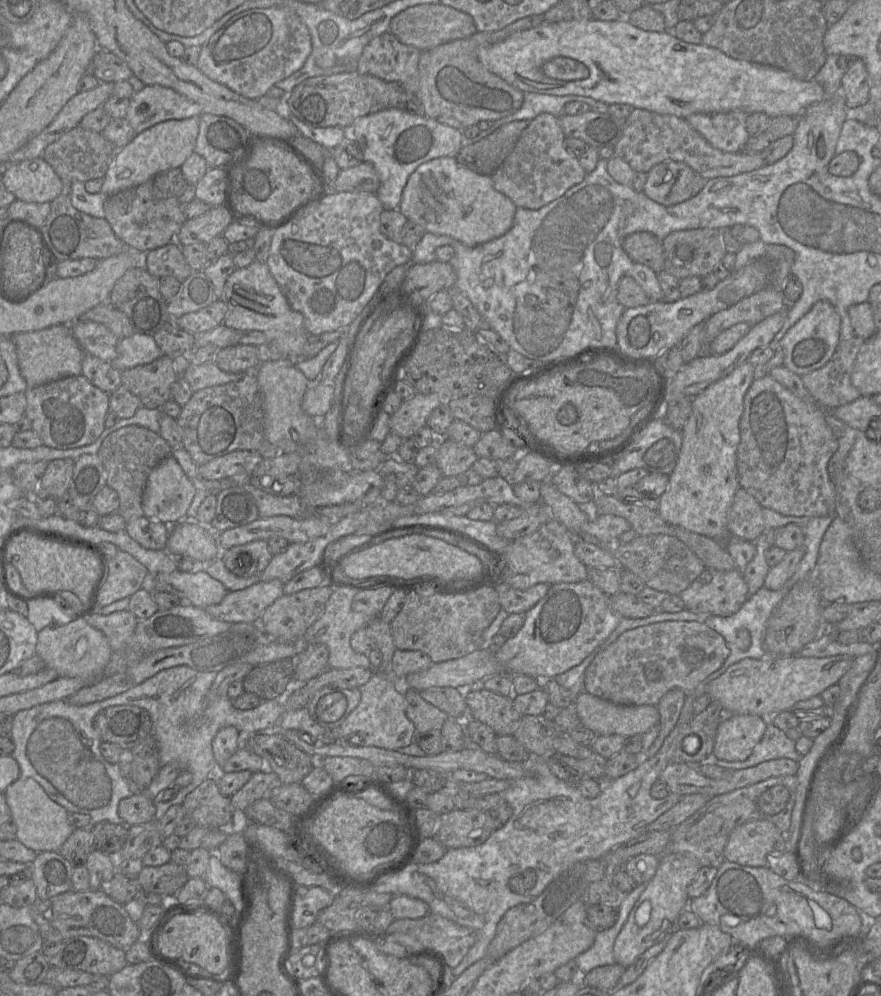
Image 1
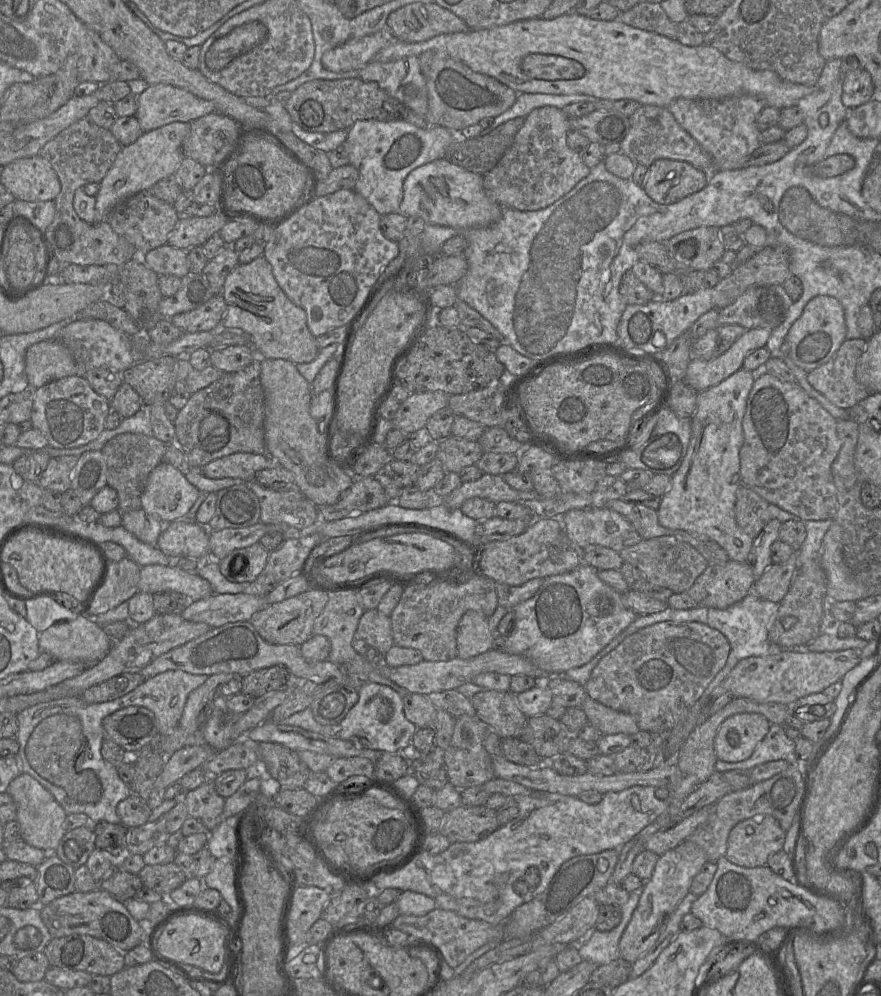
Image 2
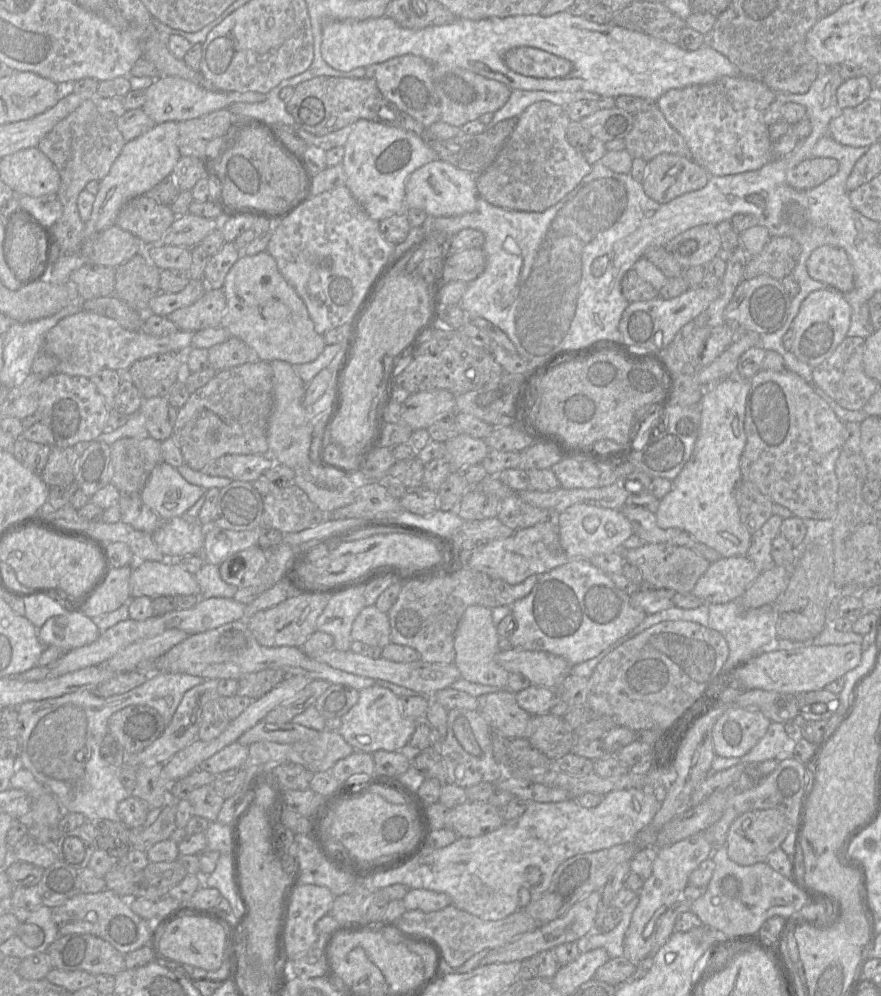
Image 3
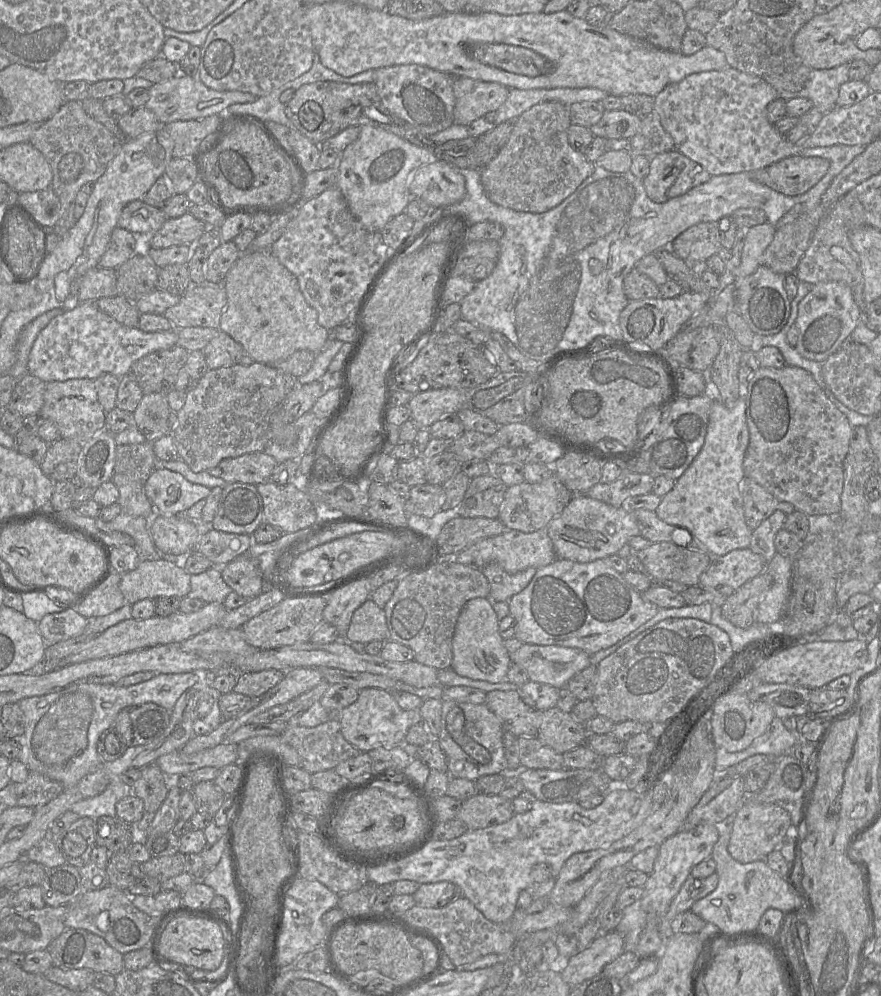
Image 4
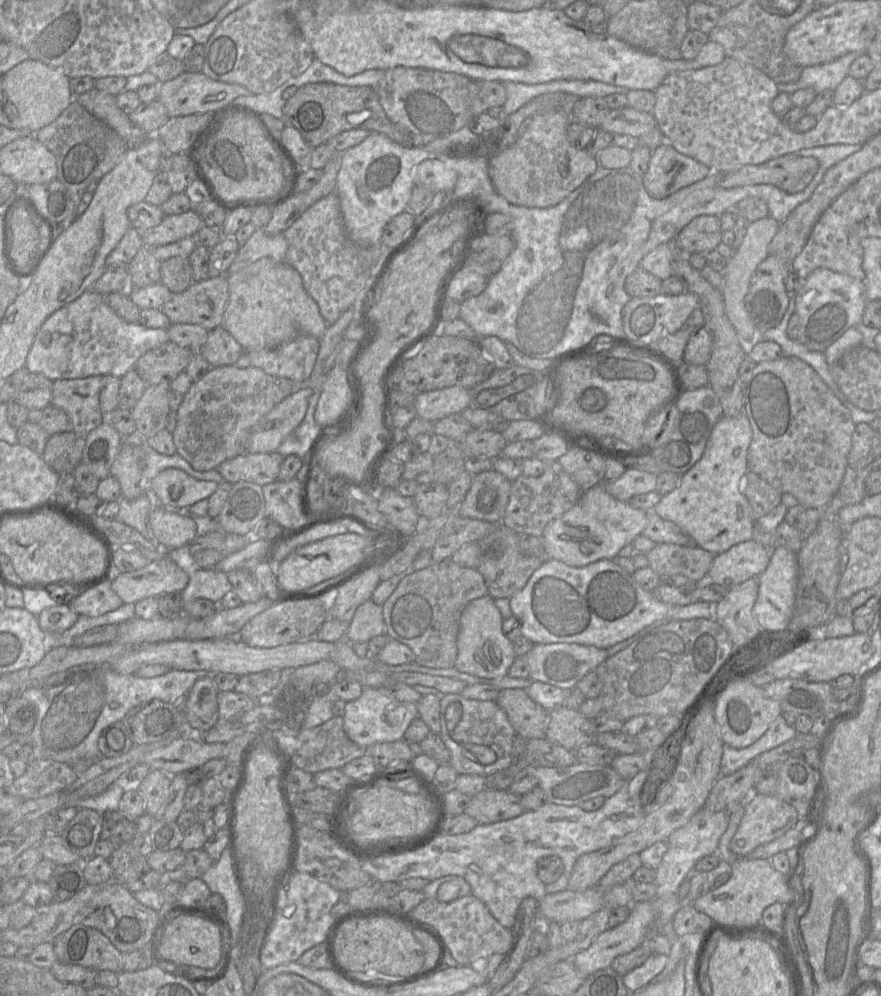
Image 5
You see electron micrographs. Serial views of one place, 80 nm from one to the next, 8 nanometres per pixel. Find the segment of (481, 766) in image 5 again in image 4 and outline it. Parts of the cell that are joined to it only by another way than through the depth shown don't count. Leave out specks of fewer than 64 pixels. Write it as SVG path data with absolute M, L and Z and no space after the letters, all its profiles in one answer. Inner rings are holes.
M442 701L441 731L438 742L447 757L450 778L475 781L479 777L507 772L503 745L504 725L484 704Z

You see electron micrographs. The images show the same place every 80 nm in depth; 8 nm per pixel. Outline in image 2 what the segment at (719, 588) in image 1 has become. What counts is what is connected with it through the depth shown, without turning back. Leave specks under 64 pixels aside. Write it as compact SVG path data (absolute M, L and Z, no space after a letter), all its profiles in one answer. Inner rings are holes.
M729 560L711 565L687 591L698 607L726 609L752 592L755 576L747 562Z

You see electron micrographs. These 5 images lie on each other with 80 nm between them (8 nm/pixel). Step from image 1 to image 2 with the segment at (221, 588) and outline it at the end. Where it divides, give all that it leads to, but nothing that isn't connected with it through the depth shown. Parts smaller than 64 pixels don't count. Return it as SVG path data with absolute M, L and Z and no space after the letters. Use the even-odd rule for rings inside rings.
M147 565L140 569L138 591L151 595L176 591L194 601L213 594L210 583L197 572L184 571L172 565Z

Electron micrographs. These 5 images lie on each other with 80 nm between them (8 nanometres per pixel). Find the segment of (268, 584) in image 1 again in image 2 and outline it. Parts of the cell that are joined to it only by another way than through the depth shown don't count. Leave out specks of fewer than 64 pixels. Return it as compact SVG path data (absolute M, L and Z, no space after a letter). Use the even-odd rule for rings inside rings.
M247 593L211 594L194 601L187 608L179 611L188 621L204 622L211 628L226 623L249 621L254 613L265 606L264 597Z

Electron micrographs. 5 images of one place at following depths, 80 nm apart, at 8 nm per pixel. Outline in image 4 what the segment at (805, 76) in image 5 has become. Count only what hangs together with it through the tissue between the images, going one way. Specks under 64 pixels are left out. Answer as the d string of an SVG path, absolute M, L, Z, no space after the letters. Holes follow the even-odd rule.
M849 64L831 69L813 69L805 87L796 92L778 91L779 97L789 101L793 98L808 98L822 114L834 110L837 106L840 86L850 79Z

